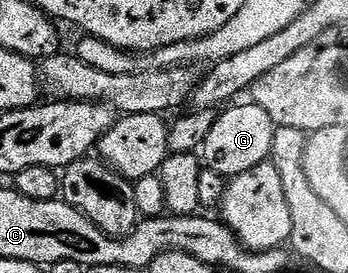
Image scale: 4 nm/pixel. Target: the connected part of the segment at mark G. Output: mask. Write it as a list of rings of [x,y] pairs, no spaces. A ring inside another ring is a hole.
[[[237,102],[226,107],[218,115],[199,150],[204,167],[215,170],[220,176],[226,178],[238,176],[255,166],[266,163],[271,154],[271,142],[275,138],[277,129],[267,110],[263,110],[258,104],[252,102],[241,103]]]

